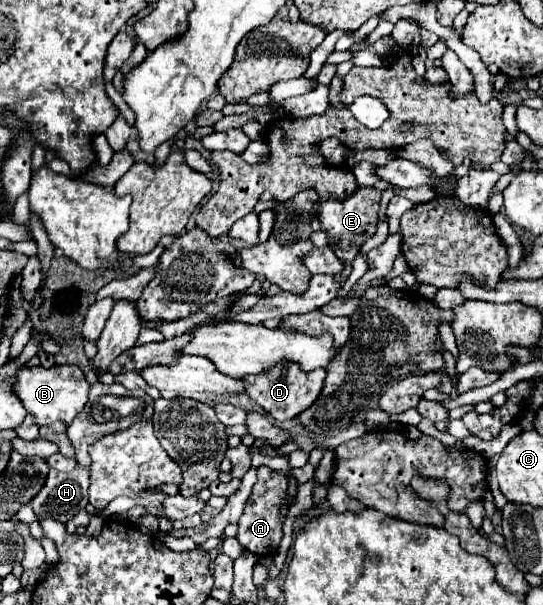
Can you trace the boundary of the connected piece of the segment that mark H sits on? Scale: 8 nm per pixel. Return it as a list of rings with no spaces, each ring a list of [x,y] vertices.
[[[75,468],[71,472],[49,470],[45,486],[31,500],[31,508],[37,514],[37,518],[69,522],[75,514],[85,510],[87,488],[89,472],[85,468]]]

